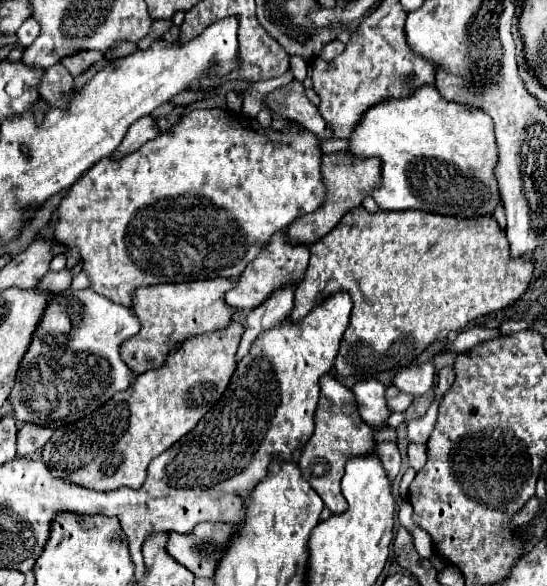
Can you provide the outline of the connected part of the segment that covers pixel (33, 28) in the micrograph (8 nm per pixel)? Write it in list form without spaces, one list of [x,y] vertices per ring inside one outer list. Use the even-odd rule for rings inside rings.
[[[27,18],[23,22],[23,26],[17,30],[17,38],[19,38],[19,44],[21,46],[29,46],[39,34],[39,24],[35,22],[35,18]]]

